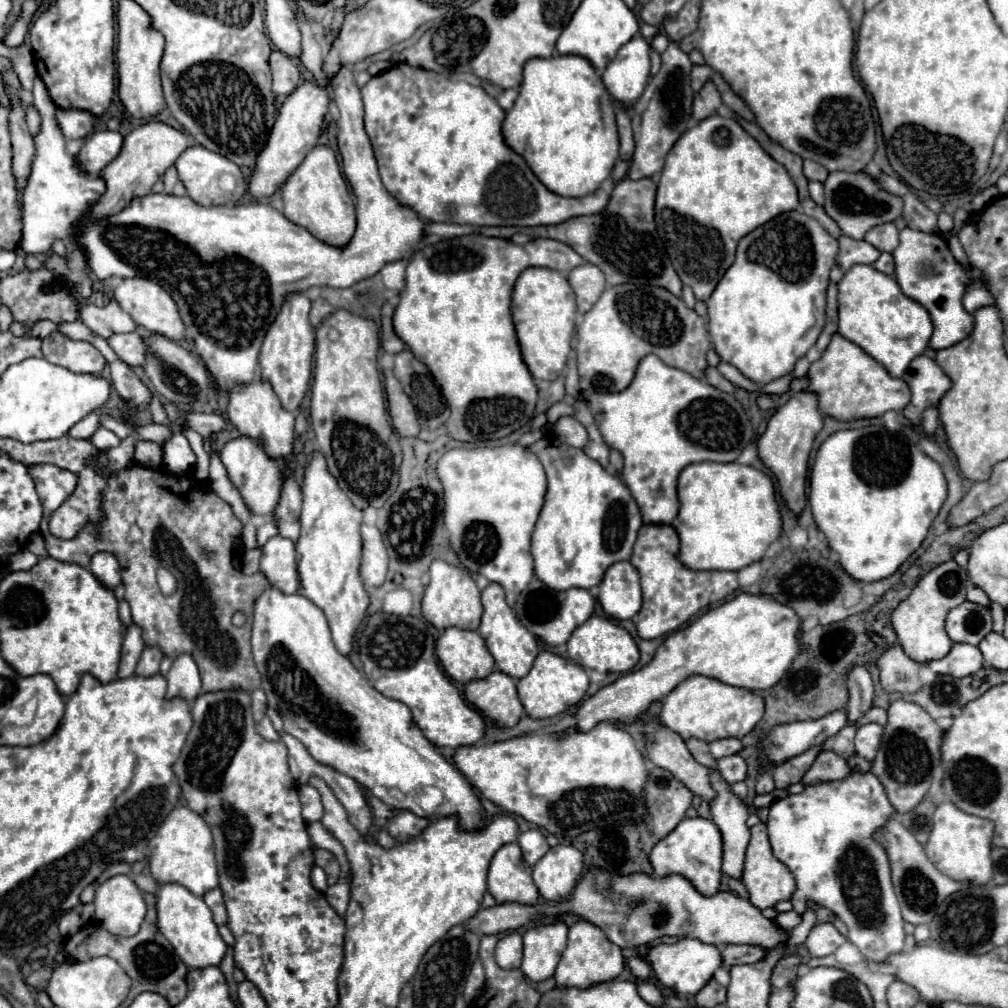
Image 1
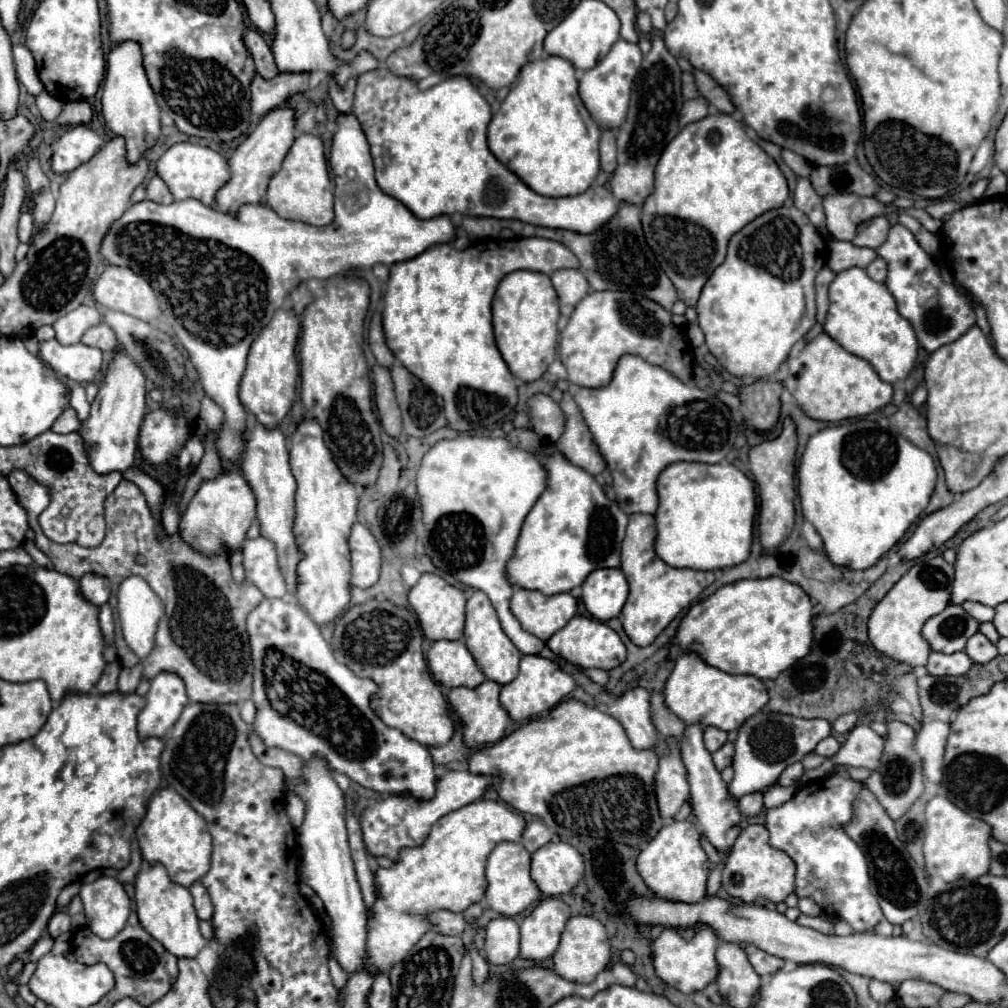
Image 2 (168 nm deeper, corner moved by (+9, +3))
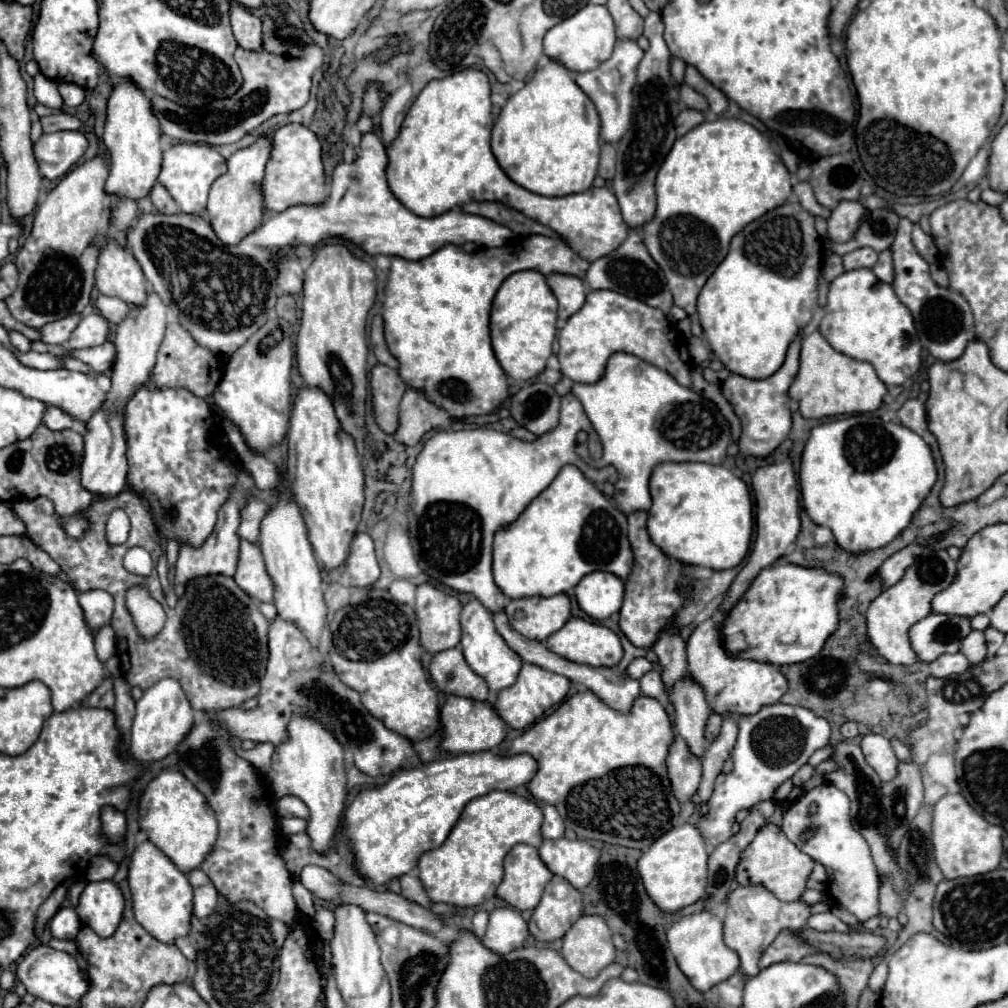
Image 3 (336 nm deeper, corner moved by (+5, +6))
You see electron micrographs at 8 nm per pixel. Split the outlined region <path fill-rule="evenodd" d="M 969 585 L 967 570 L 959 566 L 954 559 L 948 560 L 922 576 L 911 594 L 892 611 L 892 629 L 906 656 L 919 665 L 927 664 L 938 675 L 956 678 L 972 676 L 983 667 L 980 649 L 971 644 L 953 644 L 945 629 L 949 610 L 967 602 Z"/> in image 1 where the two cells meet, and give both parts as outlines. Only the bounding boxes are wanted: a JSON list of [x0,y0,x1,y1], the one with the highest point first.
[[890,559,969,665],[927,644,983,678]]

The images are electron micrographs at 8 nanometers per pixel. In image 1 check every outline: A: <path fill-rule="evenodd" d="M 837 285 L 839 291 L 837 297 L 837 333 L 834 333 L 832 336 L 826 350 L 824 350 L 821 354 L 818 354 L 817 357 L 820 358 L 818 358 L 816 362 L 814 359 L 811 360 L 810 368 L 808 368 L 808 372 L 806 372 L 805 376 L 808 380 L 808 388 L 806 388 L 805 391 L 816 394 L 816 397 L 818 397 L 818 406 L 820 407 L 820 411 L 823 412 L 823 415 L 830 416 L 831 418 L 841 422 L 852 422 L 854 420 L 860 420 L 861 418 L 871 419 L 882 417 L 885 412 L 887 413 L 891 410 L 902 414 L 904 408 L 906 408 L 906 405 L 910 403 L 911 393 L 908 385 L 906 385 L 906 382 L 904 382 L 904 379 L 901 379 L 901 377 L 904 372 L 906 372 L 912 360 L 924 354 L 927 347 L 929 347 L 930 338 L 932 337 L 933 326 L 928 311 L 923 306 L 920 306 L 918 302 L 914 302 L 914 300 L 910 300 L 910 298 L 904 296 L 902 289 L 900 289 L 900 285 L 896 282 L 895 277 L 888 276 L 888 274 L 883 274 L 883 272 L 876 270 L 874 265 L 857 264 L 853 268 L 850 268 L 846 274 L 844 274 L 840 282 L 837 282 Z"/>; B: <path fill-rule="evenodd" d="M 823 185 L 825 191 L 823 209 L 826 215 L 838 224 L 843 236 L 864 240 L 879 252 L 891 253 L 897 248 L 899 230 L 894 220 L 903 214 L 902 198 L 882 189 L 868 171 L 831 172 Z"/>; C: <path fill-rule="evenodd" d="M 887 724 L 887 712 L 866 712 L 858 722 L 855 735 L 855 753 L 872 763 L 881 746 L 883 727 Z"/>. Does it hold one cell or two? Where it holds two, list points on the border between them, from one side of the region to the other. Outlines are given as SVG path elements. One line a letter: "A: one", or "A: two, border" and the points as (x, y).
A: two, border (837, 333), (859, 345), (893, 377), (900, 378)
B: two, border (893, 223), (887, 221), (875, 225), (863, 236), (863, 239)
C: two, border (883, 726), (879, 723), (871, 722), (857, 729)

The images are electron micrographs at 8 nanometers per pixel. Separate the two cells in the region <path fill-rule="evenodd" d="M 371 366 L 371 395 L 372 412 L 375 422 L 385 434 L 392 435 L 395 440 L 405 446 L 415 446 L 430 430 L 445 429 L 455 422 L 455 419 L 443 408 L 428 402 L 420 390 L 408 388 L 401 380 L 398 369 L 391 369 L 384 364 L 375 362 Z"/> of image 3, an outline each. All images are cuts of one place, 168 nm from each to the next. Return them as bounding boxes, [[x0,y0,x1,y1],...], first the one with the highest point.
[[371,362,408,434],[392,388,455,446]]

